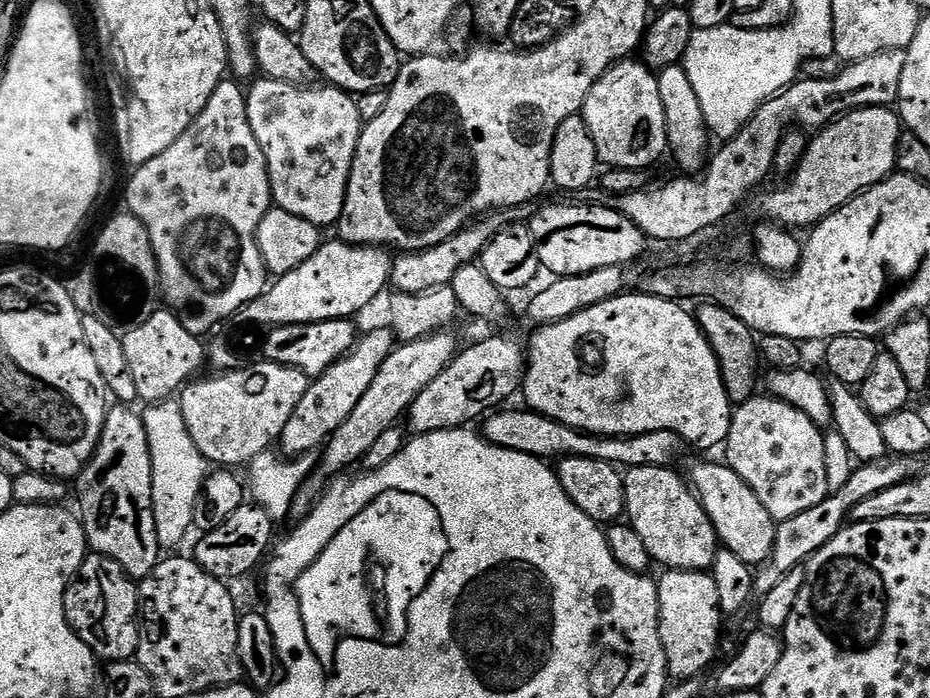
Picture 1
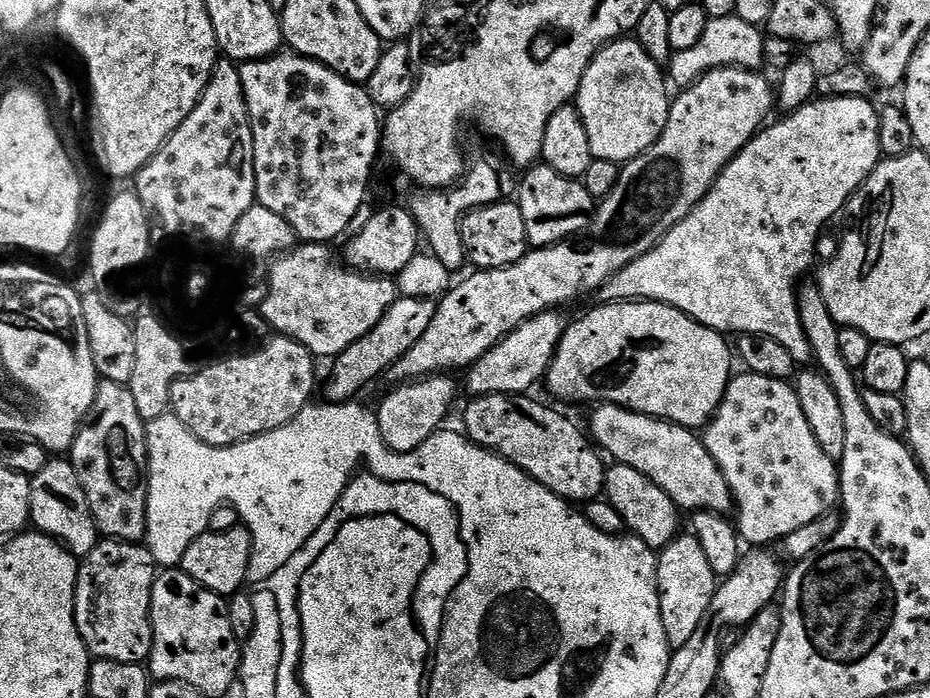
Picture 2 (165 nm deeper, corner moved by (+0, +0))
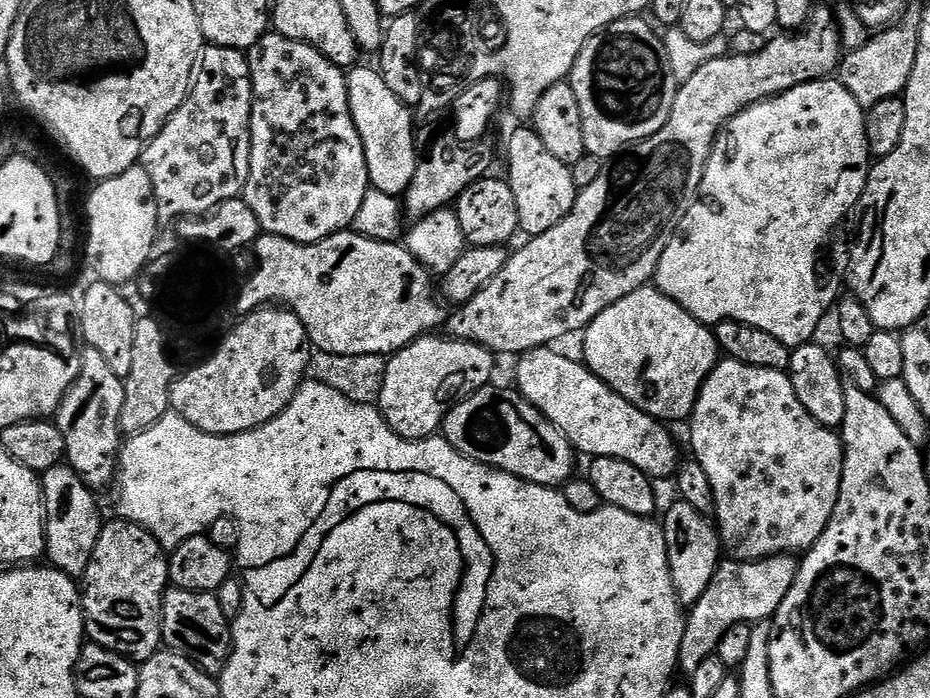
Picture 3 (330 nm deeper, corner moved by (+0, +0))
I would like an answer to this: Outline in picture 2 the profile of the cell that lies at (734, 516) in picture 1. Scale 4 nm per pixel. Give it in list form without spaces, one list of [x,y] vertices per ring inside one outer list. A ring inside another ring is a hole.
[[[601,404],[591,410],[591,439],[605,453],[608,451],[615,463],[634,466],[634,470],[638,470],[638,474],[646,474],[654,486],[666,490],[677,508],[721,514],[733,511],[730,486],[718,462],[714,462],[703,439],[693,429],[658,420],[655,416],[643,416],[641,412],[630,412],[616,404]]]

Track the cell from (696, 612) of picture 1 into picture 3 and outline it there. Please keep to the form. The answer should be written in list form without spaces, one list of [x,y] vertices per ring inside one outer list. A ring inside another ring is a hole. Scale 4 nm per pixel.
[[[675,503],[664,512],[662,543],[666,550],[668,569],[676,591],[676,599],[681,605],[691,606],[702,597],[716,568],[721,564],[722,545],[719,531],[714,527],[713,521],[705,516],[705,513],[694,510],[686,503]]]

